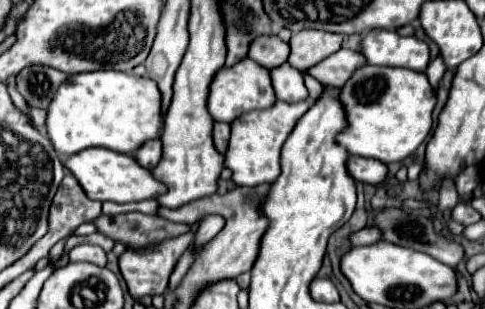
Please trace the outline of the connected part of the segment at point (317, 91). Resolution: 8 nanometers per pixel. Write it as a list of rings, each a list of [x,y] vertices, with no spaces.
[[[304,75],[304,85],[306,85],[306,89],[308,89],[308,99],[310,99],[310,103],[316,103],[316,99],[322,95],[322,85],[314,79],[314,77],[308,77],[308,75]]]

